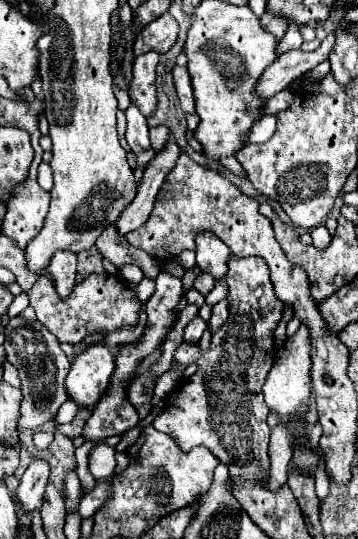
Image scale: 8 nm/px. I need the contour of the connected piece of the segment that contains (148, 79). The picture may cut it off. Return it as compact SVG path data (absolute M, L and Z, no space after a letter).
M154 51L134 59L134 79L128 93L144 115L154 113L154 105L156 105L154 79L156 79L158 61L160 61L160 55Z

